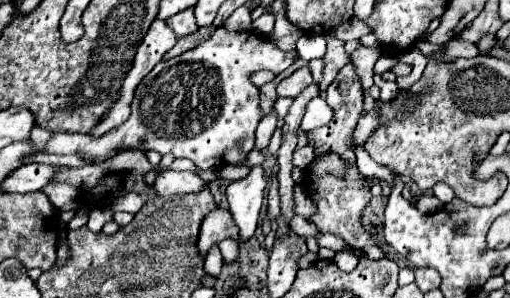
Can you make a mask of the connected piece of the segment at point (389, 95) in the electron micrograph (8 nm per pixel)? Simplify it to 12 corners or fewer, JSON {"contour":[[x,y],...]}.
{"contour":[[374,74],[374,84],[380,88],[380,99],[395,98],[400,89],[396,83]]}

